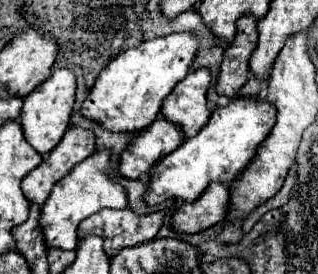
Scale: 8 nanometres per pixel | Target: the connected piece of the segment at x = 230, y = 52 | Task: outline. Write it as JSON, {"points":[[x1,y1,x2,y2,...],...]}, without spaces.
{"points":[[243,16,237,22,237,36,225,48,221,62,221,74,217,80,217,92,225,96,235,96,235,92,247,82,249,76,249,56,257,48,257,18]]}

